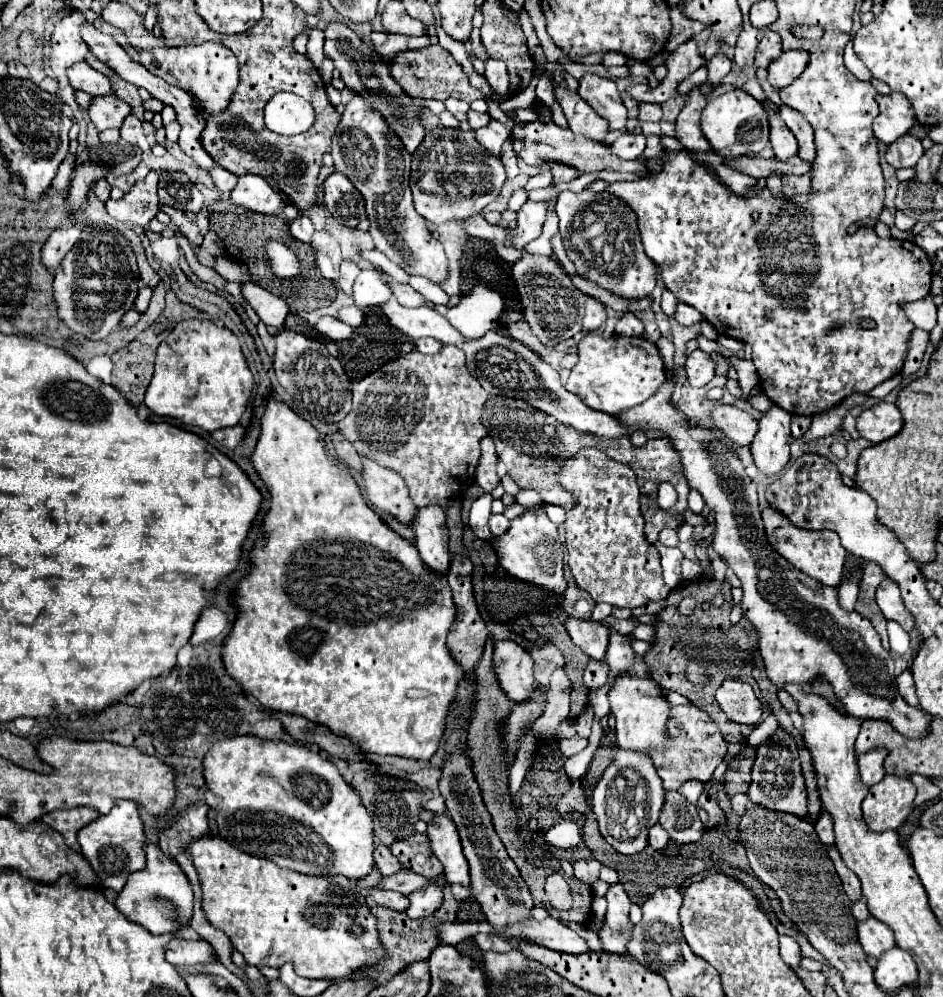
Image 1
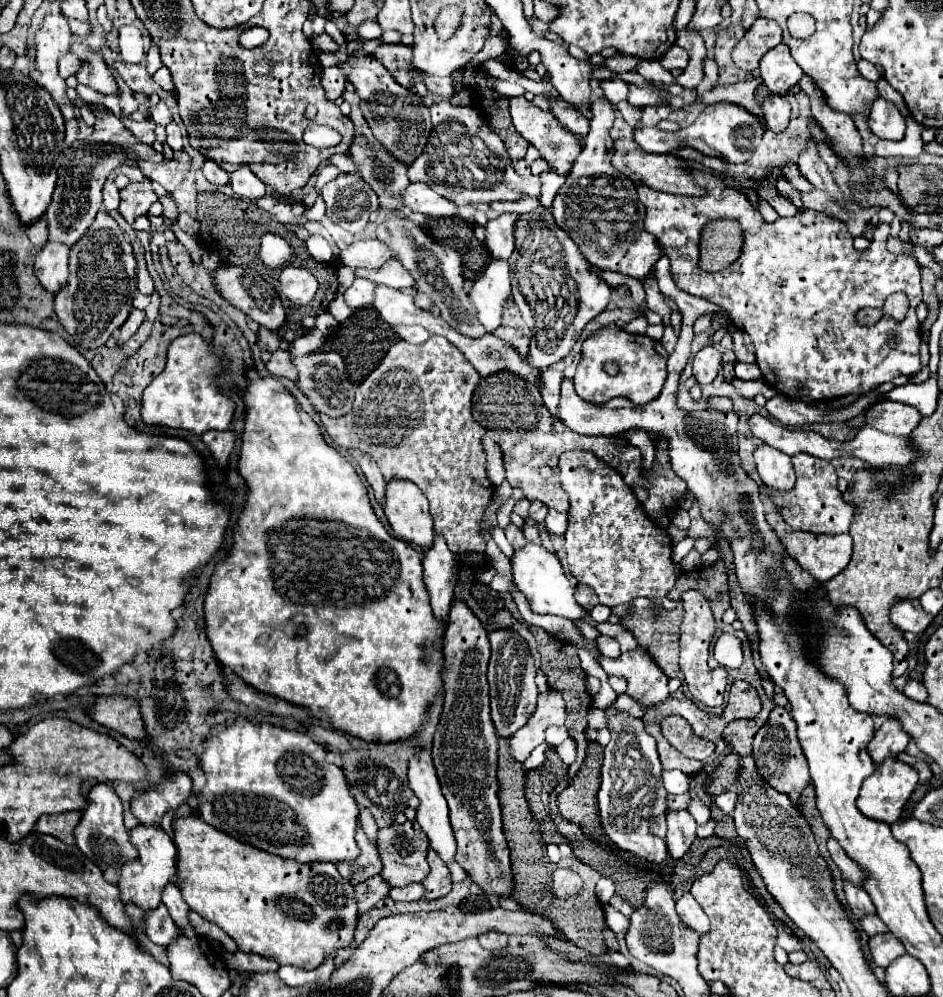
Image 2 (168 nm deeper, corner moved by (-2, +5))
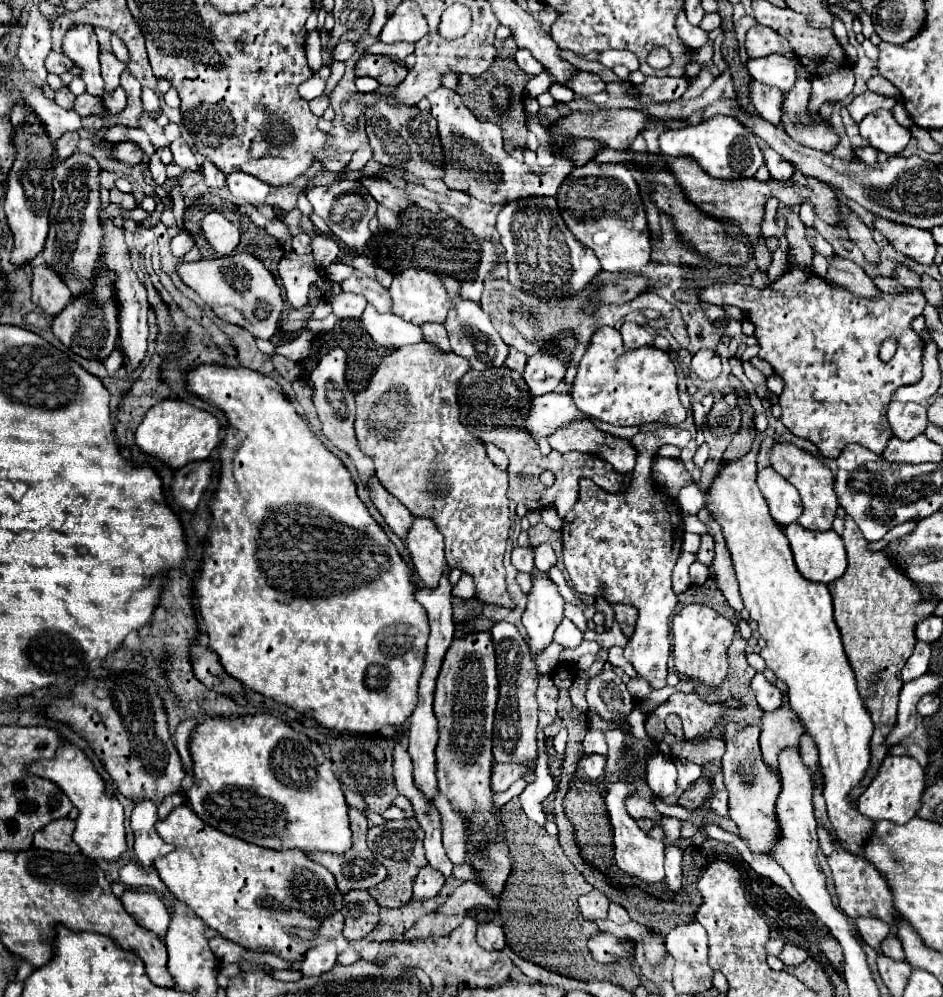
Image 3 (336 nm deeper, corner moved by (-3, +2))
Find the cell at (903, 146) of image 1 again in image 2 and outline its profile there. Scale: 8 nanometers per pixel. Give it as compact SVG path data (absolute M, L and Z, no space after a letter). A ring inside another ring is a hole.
M910 115L906 117L906 135L902 141L878 141L874 155L878 157L906 157L916 159L924 151L922 125L918 125Z

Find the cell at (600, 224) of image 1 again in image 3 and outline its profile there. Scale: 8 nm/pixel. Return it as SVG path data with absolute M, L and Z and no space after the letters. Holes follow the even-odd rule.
M591 160L585 166L573 168L571 176L567 176L567 180L563 180L559 186L557 202L567 228L579 242L595 252L603 270L641 272L649 264L651 234L645 206L639 194L639 186L627 166L597 164Z

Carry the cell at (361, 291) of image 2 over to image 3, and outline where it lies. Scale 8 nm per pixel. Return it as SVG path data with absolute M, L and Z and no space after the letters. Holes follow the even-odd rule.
M341 292L335 298L331 298L331 306L337 318L359 318L365 308L365 298L359 294Z

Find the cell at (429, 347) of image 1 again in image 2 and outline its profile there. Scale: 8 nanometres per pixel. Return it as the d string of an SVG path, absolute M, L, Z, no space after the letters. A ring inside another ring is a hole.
M394 327L394 331L408 343L414 343L414 345L422 345L428 341L430 333L422 327Z

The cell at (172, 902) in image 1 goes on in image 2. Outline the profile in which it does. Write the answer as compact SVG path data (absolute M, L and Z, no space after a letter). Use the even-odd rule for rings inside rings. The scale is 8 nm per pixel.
M142 823L130 831L130 839L140 851L140 857L134 861L126 861L122 865L120 881L116 887L120 891L120 899L124 901L124 905L136 905L144 913L150 913L154 911L154 907L162 903L162 889L166 889L166 885L176 875L176 845L170 841L164 829L148 827Z

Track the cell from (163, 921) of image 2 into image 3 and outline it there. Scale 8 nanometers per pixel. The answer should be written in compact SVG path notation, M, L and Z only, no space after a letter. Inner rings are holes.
M125 890L121 896L121 904L123 908L133 916L133 920L155 932L159 938L165 936L167 932L167 908L163 904L163 900L153 894L153 892L135 892L135 890Z

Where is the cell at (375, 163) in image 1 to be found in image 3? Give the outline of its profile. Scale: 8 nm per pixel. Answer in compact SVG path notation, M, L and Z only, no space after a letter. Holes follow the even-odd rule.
M441 276L445 288L451 294L451 312L447 316L445 328L449 332L449 340L451 340L451 348L455 354L463 356L469 360L473 370L487 370L487 368L499 368L505 364L507 356L509 356L509 348L505 346L505 342L501 340L501 336L497 334L497 330L493 328L489 316L481 310L481 306L477 302L469 302L469 300L461 300L457 296L459 292L459 280L451 278L451 276Z

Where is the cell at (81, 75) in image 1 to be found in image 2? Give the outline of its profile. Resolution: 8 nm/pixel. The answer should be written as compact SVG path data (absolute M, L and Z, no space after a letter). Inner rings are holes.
M74 53L64 55L64 57L60 59L60 63L58 63L60 75L62 75L64 79L68 79L68 77L72 77L72 75L78 75L78 65L82 65L82 59L78 59Z

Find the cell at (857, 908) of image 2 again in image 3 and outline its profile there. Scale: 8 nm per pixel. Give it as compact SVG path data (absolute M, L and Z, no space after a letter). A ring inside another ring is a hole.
M857 918L855 924L857 924L857 930L859 930L861 938L871 948L875 948L877 954L881 954L879 944L883 942L883 938L889 936L889 926L885 922L881 922L881 920L877 920L877 918Z

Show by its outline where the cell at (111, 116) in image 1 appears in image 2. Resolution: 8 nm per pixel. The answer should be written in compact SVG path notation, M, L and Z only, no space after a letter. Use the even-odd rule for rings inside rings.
M92 55L88 61L84 61L84 67L78 71L76 79L78 79L78 83L82 83L102 95L114 95L114 97L120 95L120 87L116 83L114 75L110 73L106 63L98 55Z

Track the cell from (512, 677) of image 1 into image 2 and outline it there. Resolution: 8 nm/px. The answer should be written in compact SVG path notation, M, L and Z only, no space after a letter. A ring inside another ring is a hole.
M500 629L490 633L492 657L488 665L488 685L490 685L490 709L492 721L498 737L512 737L536 709L538 689L534 683L536 663L526 645L526 641L514 629Z

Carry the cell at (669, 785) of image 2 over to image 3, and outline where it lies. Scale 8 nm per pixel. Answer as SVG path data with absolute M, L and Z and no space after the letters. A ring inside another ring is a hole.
M655 754L647 760L647 772L645 772L647 786L653 794L659 798L665 798L677 790L677 770L673 760L667 760L663 754Z

